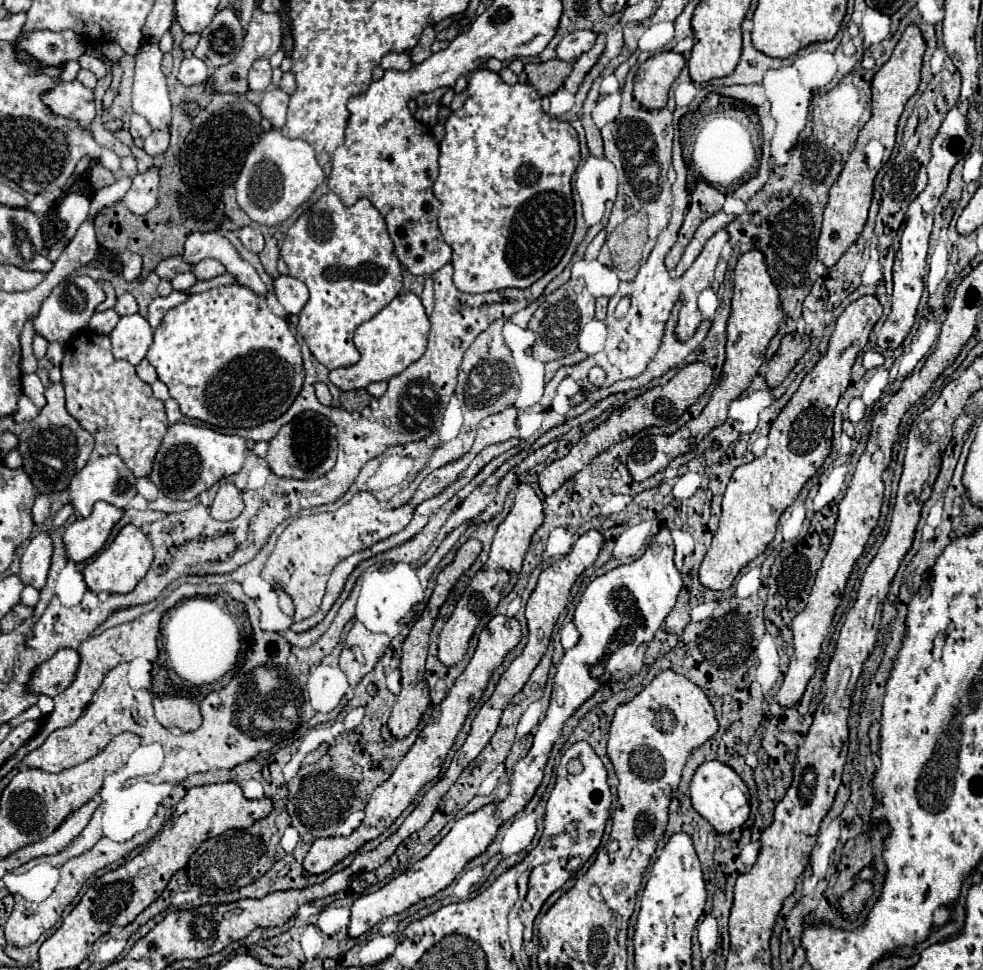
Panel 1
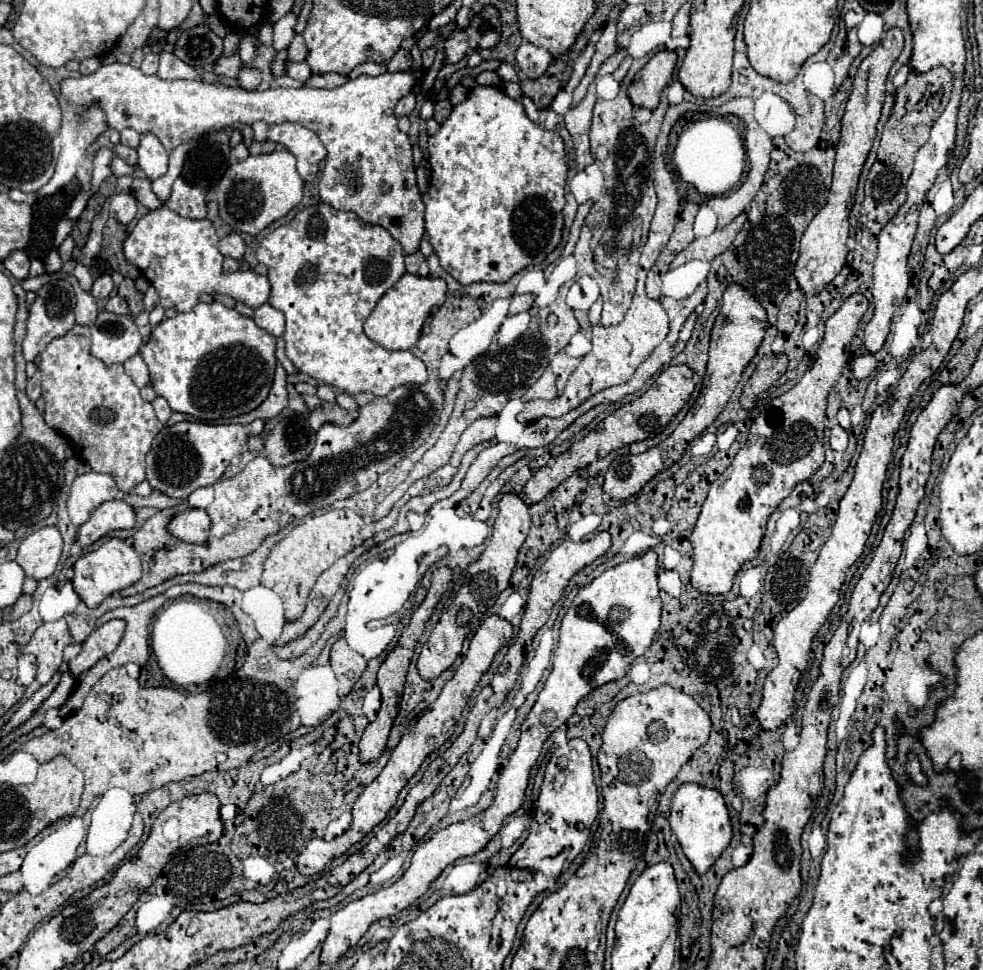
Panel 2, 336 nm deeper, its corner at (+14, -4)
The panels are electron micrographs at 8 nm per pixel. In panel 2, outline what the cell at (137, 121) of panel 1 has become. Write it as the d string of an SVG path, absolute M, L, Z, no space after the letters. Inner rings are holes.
M126 128L126 130L122 130L120 132L120 136L122 136L122 144L126 144L126 146L130 146L130 148L138 148L138 142L140 142L140 134L136 132L136 130L132 130L132 128Z

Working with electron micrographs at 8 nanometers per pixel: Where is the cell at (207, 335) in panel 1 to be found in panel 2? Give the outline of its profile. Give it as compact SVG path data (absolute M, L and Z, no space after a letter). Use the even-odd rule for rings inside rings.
M220 302L196 304L190 312L176 314L160 322L142 348L142 358L148 364L152 388L158 396L166 398L174 412L184 412L194 418L212 422L220 418L234 418L258 408L272 386L276 368L276 338L258 328L252 318L240 316L236 310L222 306Z

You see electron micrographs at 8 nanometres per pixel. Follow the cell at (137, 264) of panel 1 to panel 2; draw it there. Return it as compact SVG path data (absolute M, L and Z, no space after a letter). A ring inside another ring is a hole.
M104 274L104 276L100 276L100 278L94 282L90 294L92 294L94 298L98 298L98 300L100 300L100 298L108 298L110 292L112 292L112 288L114 288L112 278L110 278L108 274Z

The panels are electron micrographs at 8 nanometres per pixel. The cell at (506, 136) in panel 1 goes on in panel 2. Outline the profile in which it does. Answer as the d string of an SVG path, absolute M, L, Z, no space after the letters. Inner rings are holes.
M474 86L464 102L452 108L450 116L444 120L440 126L440 132L430 136L428 140L428 152L430 152L430 168L432 168L432 178L430 178L430 188L424 194L424 206L426 206L426 232L430 234L430 244L440 258L442 268L454 276L460 284L474 284L474 282L508 282L516 272L520 272L526 266L536 266L542 264L544 258L560 244L562 238L562 208L566 204L564 198L564 186L568 175L566 164L566 152L564 152L564 142L562 138L552 132L552 130L542 130L538 124L534 124L526 114L522 102L512 100L506 96L504 90L496 86Z

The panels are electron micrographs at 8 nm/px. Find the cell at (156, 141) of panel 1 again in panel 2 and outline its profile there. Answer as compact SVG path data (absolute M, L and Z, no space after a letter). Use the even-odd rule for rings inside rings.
M116 144L114 146L114 152L116 152L116 156L120 156L124 162L128 162L128 164L136 164L136 160L138 160L138 156L136 156L136 150L134 148L128 148L128 146L124 146L124 144Z

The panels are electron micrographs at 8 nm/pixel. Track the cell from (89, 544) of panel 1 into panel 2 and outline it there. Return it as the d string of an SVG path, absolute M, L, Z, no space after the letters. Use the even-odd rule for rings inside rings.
M108 500L100 504L92 512L90 520L80 528L78 542L80 546L88 546L112 530L134 528L134 524L136 524L136 512L130 504L126 504L124 500Z

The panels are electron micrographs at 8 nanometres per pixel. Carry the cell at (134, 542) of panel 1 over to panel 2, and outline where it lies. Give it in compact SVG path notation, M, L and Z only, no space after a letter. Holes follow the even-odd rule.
M110 538L96 550L92 550L76 560L72 586L88 608L96 608L110 594L120 592L120 590L132 586L134 582L138 582L140 576L142 576L142 564L140 564L140 556L136 554L136 550L132 546L128 546L124 540Z

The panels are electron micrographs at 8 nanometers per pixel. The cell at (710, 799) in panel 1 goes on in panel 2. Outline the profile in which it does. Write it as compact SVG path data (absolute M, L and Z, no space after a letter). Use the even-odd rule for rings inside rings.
M682 784L676 790L676 794L672 798L668 822L682 846L682 852L694 866L696 874L706 874L732 840L730 816L728 816L722 794L718 790L710 790L710 788L704 788L698 784Z

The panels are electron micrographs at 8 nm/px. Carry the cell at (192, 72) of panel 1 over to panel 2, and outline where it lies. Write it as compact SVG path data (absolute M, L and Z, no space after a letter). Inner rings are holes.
M162 52L160 54L158 76L162 80L178 80L178 78L184 78L184 80L200 80L200 76L198 76L198 72L196 72L194 66L184 64L180 58L176 58L174 54L168 54L168 52Z

